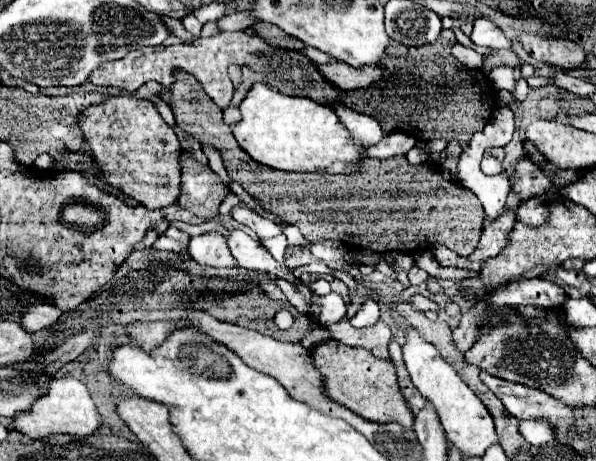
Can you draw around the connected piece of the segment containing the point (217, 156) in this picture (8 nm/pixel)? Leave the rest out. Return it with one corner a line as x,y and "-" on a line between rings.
207,145
203,146
202,149
208,158
210,168
212,168
212,170
222,178
222,182
229,187
229,177
224,167
220,152

